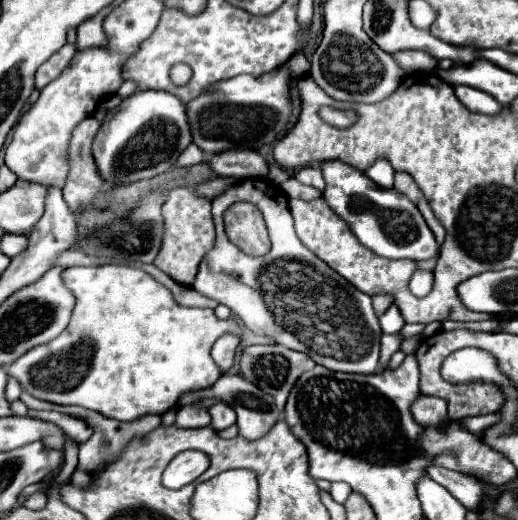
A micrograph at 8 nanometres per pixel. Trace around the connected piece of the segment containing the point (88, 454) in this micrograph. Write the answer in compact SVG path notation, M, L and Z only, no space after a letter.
M22 392L20 400L22 400L28 408L32 408L32 410L56 410L56 412L74 414L76 418L84 420L84 422L94 430L94 434L90 436L90 440L82 444L82 450L80 450L80 456L78 456L78 468L86 470L88 474L92 474L92 472L100 470L102 466L106 466L108 462L112 462L112 460L118 456L118 452L120 452L134 436L144 436L144 434L148 434L150 430L154 430L156 426L160 426L160 422L162 422L160 416L154 416L154 414L146 414L146 416L136 418L136 420L132 420L132 422L120 422L120 420L114 420L114 418L106 418L106 416L102 416L102 414L96 414L94 410L84 410L84 408L78 408L78 406L58 406L58 404L50 404L50 402L44 402L44 400L38 400L38 398L30 396L28 392Z

